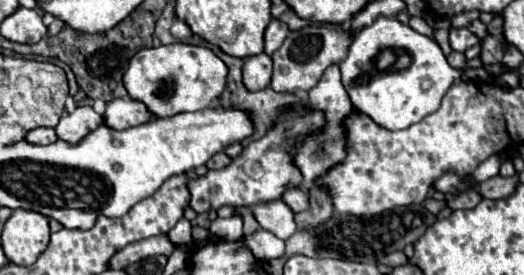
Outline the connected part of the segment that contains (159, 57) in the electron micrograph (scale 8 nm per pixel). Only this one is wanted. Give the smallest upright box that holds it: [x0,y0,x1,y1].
[123,43,227,117]

